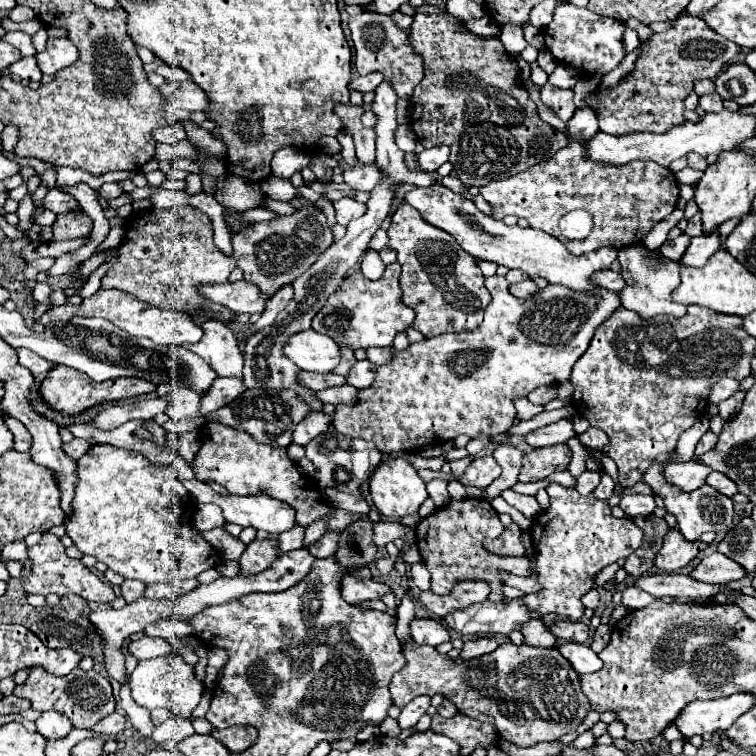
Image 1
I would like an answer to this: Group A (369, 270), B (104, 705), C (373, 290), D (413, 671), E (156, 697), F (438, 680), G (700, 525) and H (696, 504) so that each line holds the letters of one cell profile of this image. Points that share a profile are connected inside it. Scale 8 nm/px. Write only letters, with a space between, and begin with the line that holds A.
A
B
C
D F
E
G H

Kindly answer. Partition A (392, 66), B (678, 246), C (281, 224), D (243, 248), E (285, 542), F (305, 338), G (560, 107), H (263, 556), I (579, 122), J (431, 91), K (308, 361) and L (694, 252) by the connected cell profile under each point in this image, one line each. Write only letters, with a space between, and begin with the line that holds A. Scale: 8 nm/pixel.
A
B
C D
E
F K
G
H
I
J
L

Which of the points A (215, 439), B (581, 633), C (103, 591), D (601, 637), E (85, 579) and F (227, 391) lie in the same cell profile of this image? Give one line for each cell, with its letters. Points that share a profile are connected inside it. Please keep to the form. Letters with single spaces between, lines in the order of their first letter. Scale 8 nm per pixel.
A
B
C E
D
F

